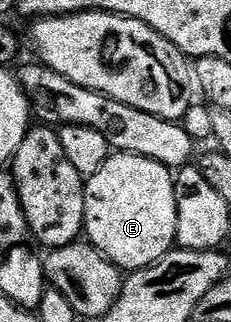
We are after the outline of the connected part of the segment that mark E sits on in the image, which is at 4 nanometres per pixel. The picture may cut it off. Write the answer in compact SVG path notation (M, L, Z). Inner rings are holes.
M114 152L85 184L85 237L119 270L143 270L175 249L176 192L170 167L144 156Z

